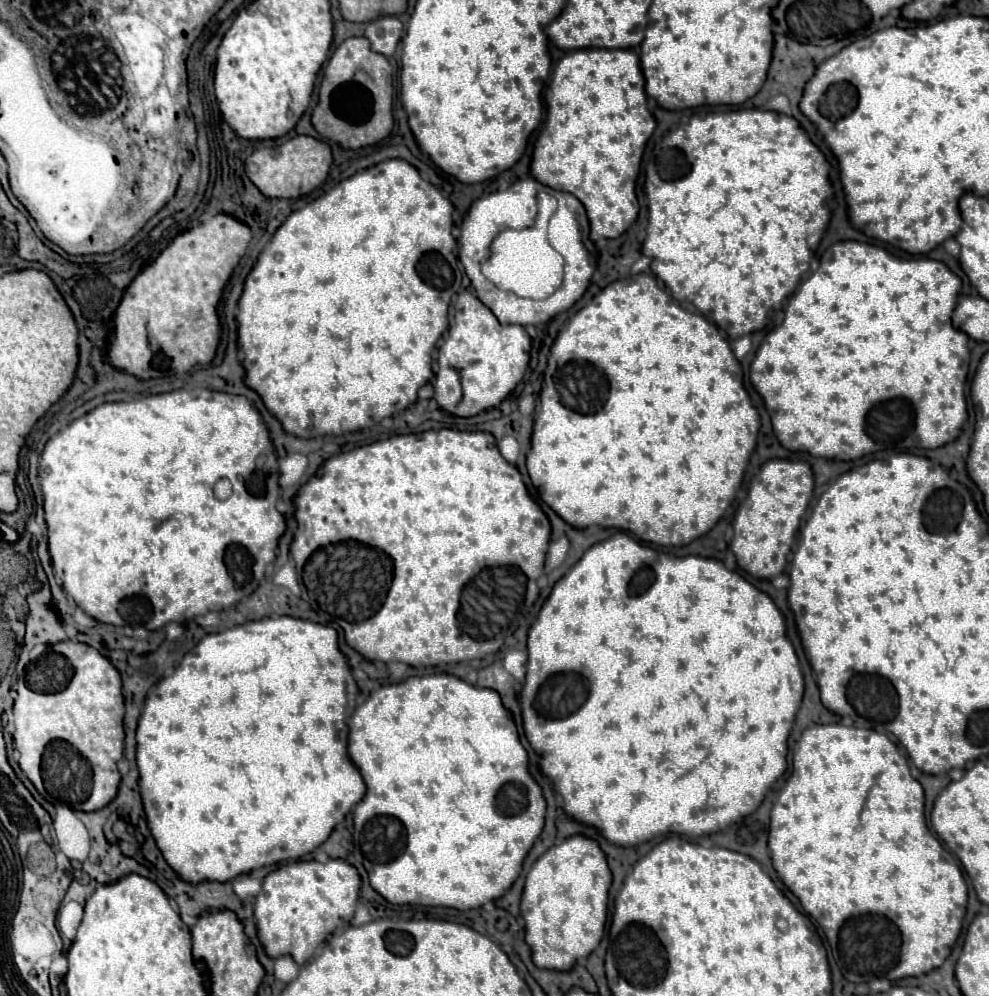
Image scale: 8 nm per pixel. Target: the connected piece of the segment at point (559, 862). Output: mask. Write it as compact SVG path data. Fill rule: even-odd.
M569 837L561 845L547 849L531 867L521 895L521 917L525 921L525 943L531 947L531 959L539 969L569 971L579 959L589 957L599 945L607 921L611 873L599 845L585 837Z

